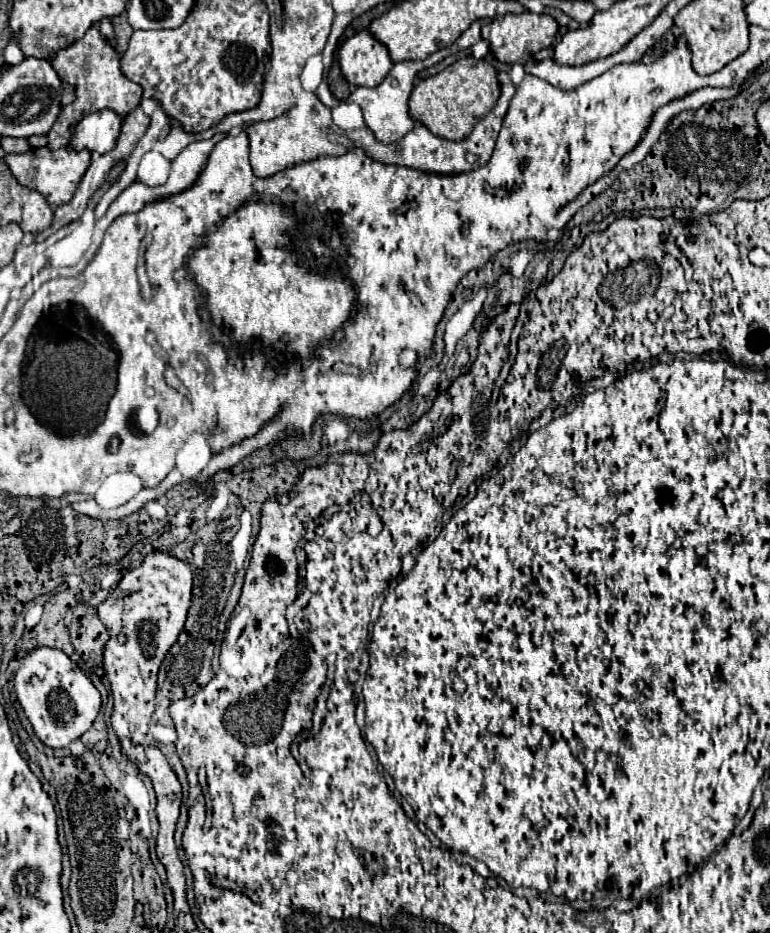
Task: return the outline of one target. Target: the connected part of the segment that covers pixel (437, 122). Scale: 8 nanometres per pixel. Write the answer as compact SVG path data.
M463 57L445 71L427 77L413 87L409 97L409 115L413 121L423 123L433 135L449 141L461 141L493 109L497 99L499 81L493 65L485 59L475 61L473 57Z

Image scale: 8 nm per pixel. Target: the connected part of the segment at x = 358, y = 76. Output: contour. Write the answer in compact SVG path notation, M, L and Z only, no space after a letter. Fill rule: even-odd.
M367 31L355 33L339 49L339 65L345 81L353 87L377 87L391 71L387 47Z

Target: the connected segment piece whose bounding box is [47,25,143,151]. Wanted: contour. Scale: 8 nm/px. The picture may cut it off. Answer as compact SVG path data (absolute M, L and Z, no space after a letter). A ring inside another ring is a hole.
M93 25L83 39L75 41L71 47L61 49L57 53L57 57L53 59L53 67L57 71L57 75L75 87L75 101L67 107L61 109L61 115L57 117L57 123L53 123L51 131L47 133L47 147L51 151L61 149L67 145L69 133L71 133L71 125L75 121L79 121L83 115L87 113L95 113L101 109L111 109L117 111L119 117L129 115L141 101L141 87L133 81L129 81L127 77L123 77L121 69L119 69L119 53L101 37L99 27Z

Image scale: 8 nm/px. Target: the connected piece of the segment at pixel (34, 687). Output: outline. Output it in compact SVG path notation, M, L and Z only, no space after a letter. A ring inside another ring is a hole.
M39 647L31 653L27 653L27 657L23 659L23 665L19 667L19 671L15 673L15 681L13 681L17 699L27 715L27 719L33 725L35 735L49 747L53 749L61 749L61 747L69 747L71 741L79 739L95 721L99 709L101 709L101 693L97 691L97 687L91 683L91 679L75 665L73 661L61 651L61 649L53 649L53 647Z

